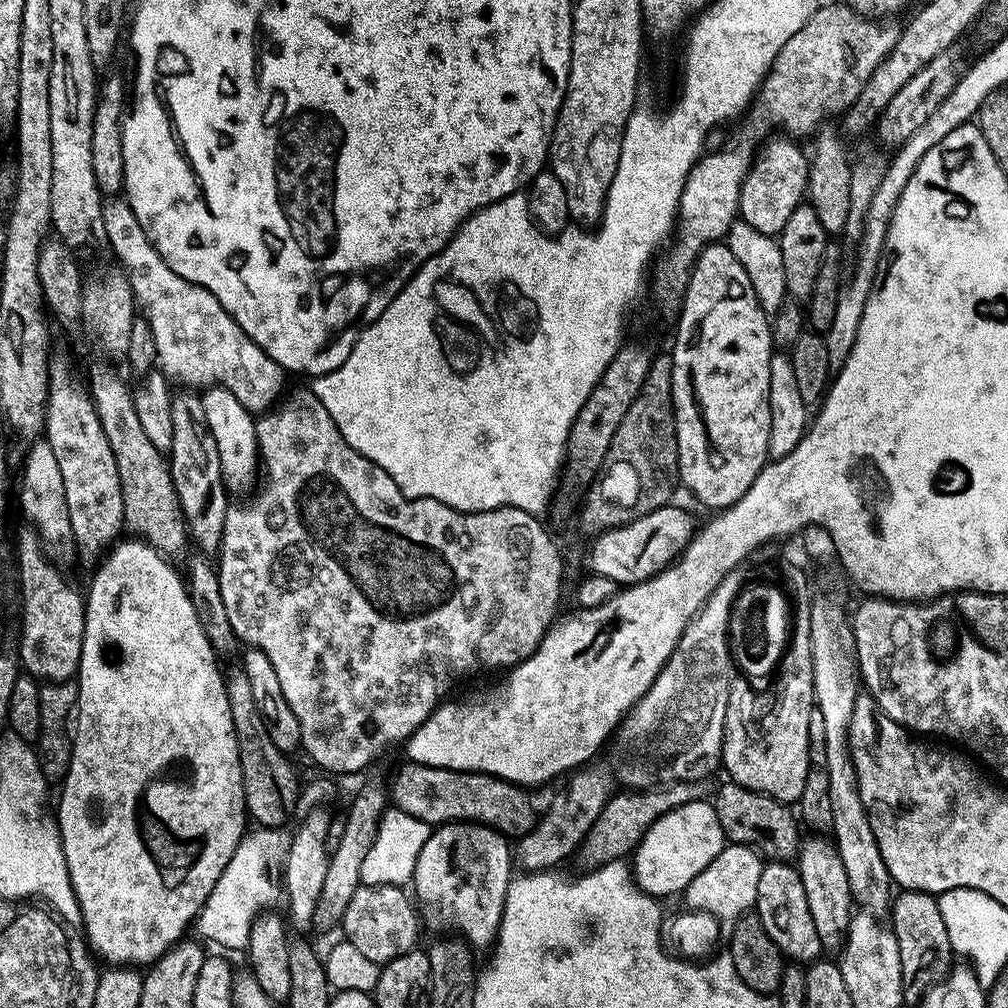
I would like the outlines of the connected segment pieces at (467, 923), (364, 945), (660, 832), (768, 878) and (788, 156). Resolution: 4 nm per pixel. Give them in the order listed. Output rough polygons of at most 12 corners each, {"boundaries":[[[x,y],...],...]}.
{"boundaries":[[[485,824],[424,837],[410,881],[423,923],[491,949],[514,883]],[[363,885],[343,939],[383,966],[417,947],[409,893]],[[715,803],[655,820],[630,860],[637,886],[665,898],[724,849]],[[768,862],[754,915],[789,961],[822,956],[792,862]],[[765,139],[740,191],[739,219],[779,237],[808,191],[809,157]]]}

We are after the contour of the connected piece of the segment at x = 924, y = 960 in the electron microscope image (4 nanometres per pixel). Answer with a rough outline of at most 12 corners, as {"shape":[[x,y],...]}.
{"shape":[[931,892],[890,904],[904,1002],[916,1006],[952,971],[954,953]]}

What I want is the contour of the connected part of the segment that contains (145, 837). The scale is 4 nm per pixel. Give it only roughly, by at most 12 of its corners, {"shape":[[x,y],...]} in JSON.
{"shape":[[143,540],[86,588],[58,839],[112,966],[246,836],[218,653]]}

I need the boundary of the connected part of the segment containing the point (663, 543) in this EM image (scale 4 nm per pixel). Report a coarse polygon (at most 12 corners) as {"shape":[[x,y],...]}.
{"shape":[[665,506],[601,532],[595,575],[646,582],[692,541],[684,508]]}

